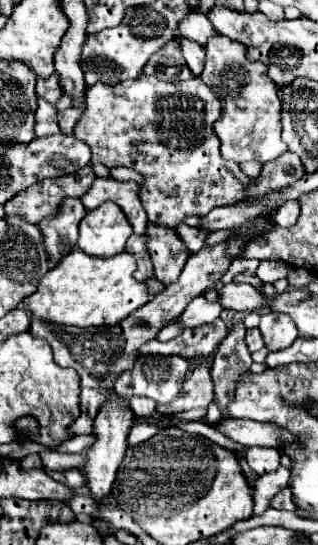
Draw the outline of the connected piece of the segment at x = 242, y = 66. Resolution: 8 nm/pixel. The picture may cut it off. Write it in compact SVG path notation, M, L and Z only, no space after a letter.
M219 33L209 39L205 49L207 59L201 79L223 103L223 113L213 125L213 131L221 141L223 159L237 163L251 159L267 163L277 159L283 151L287 151L287 145L281 141L281 99L277 97L277 87L269 79L265 65L247 61L245 45Z

